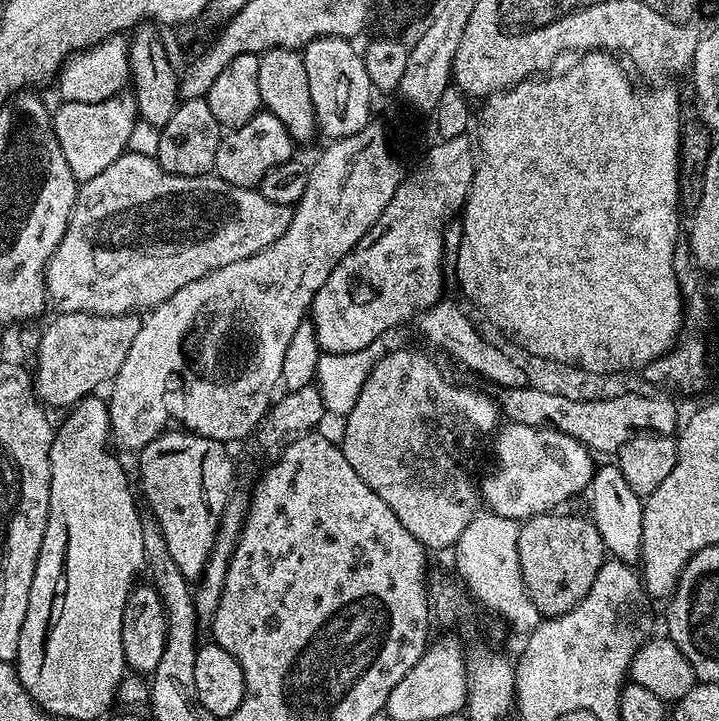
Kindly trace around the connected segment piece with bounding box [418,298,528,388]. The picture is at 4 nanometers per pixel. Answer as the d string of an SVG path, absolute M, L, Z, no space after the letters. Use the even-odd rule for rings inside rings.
M442 298L434 306L430 306L418 317L420 332L436 348L449 352L460 364L465 364L472 372L477 372L484 380L489 380L496 388L522 388L528 384L528 376L511 358L496 347L491 340L485 338L472 325L472 320L449 298Z

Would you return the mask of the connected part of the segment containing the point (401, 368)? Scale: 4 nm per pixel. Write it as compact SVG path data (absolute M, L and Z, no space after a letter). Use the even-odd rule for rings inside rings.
M402 348L398 352L388 352L385 356L383 353L370 370L370 374L366 378L366 386L362 386L362 394L358 394L358 402L354 402L354 410L350 410L343 421L345 424L342 447L350 466L354 466L354 470L358 470L362 482L366 482L366 486L370 486L370 490L374 490L374 494L378 494L378 498L382 498L382 502L386 502L386 506L390 506L390 510L394 510L394 514L398 514L398 522L402 522L402 526L406 526L406 530L410 530L410 534L414 534L414 538L418 538L418 542L423 544L425 549L446 548L448 550L456 545L459 535L478 515L478 509L476 509L478 484L477 481L476 484L472 481L472 476L468 473L468 455L475 450L476 443L483 436L491 437L497 431L496 416L498 420L496 402L489 393L487 396L484 392L475 392L472 388L463 388L462 385L455 384L426 353L411 352L408 348Z

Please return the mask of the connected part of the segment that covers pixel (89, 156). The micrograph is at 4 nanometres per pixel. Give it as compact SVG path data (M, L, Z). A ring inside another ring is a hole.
M121 90L97 104L65 100L57 105L51 113L54 138L58 138L58 146L66 154L66 166L70 166L70 174L77 182L98 178L110 162L129 151L128 139L138 119L136 98L131 91Z

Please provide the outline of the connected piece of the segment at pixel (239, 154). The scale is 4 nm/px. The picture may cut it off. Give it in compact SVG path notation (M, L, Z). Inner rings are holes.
M266 110L256 113L250 122L242 126L225 131L220 137L218 154L216 155L215 175L224 179L227 184L233 184L239 188L256 188L282 162L293 159L294 141L292 135Z

